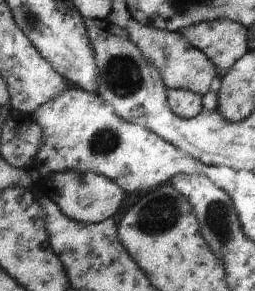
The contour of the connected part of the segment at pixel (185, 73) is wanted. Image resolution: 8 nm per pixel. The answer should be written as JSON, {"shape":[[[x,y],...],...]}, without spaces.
{"shape":[[[131,18],[127,27],[129,38],[139,47],[144,57],[160,72],[163,84],[167,88],[190,90],[198,95],[206,95],[218,85],[219,73],[214,62],[199,49],[192,47],[180,32],[159,30],[138,23]]]}

